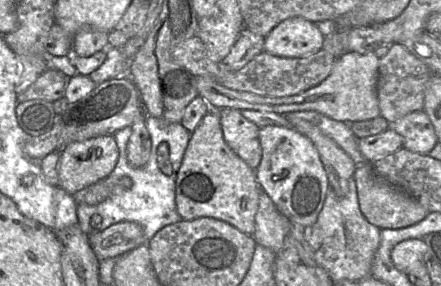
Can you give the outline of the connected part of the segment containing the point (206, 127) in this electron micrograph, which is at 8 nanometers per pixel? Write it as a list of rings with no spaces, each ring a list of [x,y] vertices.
[[[211,109],[191,133],[176,178],[175,204],[182,220],[211,217],[225,221],[239,231],[253,235],[261,188],[256,170],[250,168],[226,143],[223,137],[218,110]]]

